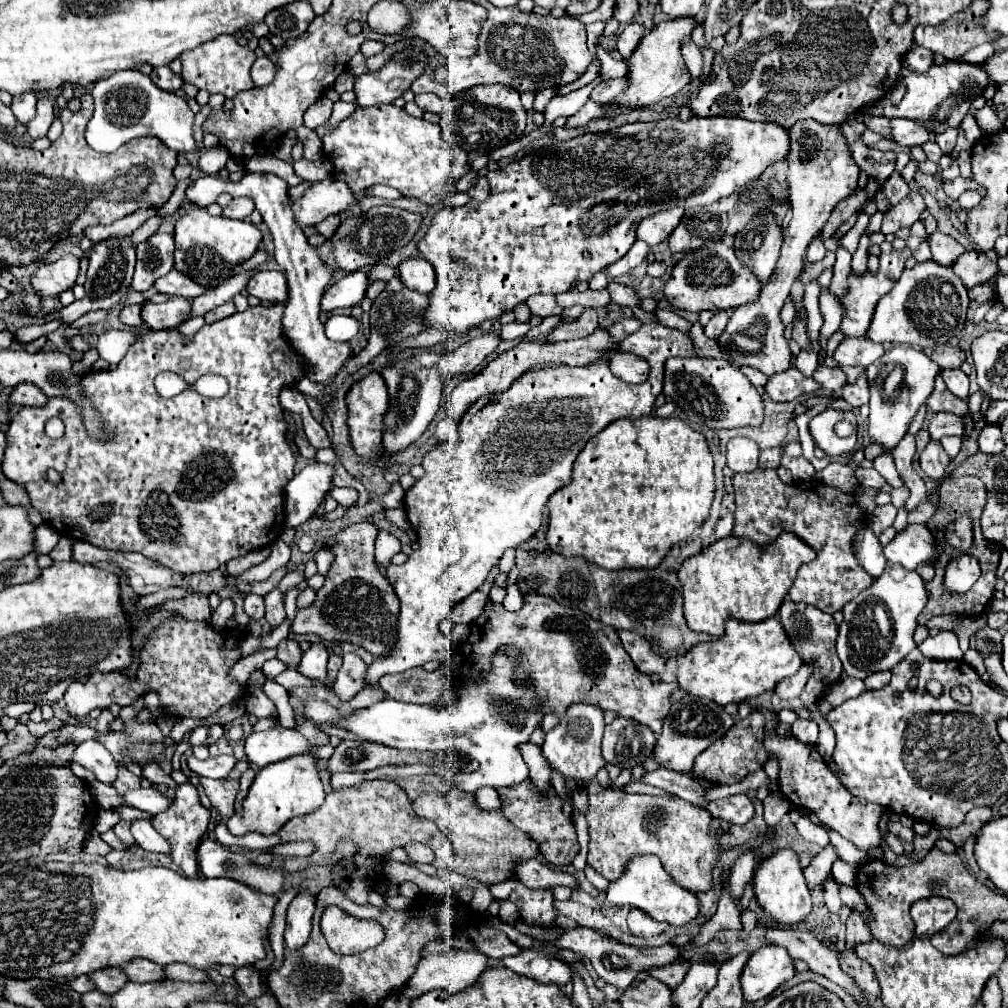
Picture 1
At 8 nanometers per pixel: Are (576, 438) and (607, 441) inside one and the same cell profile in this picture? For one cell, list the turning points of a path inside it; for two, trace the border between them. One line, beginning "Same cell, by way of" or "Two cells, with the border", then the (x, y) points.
Two cells, with the border (572, 478), (573, 465), (578, 454), (596, 434), (602, 433), (602, 430), (605, 430), (612, 422), (617, 422), (624, 418), (639, 418)

